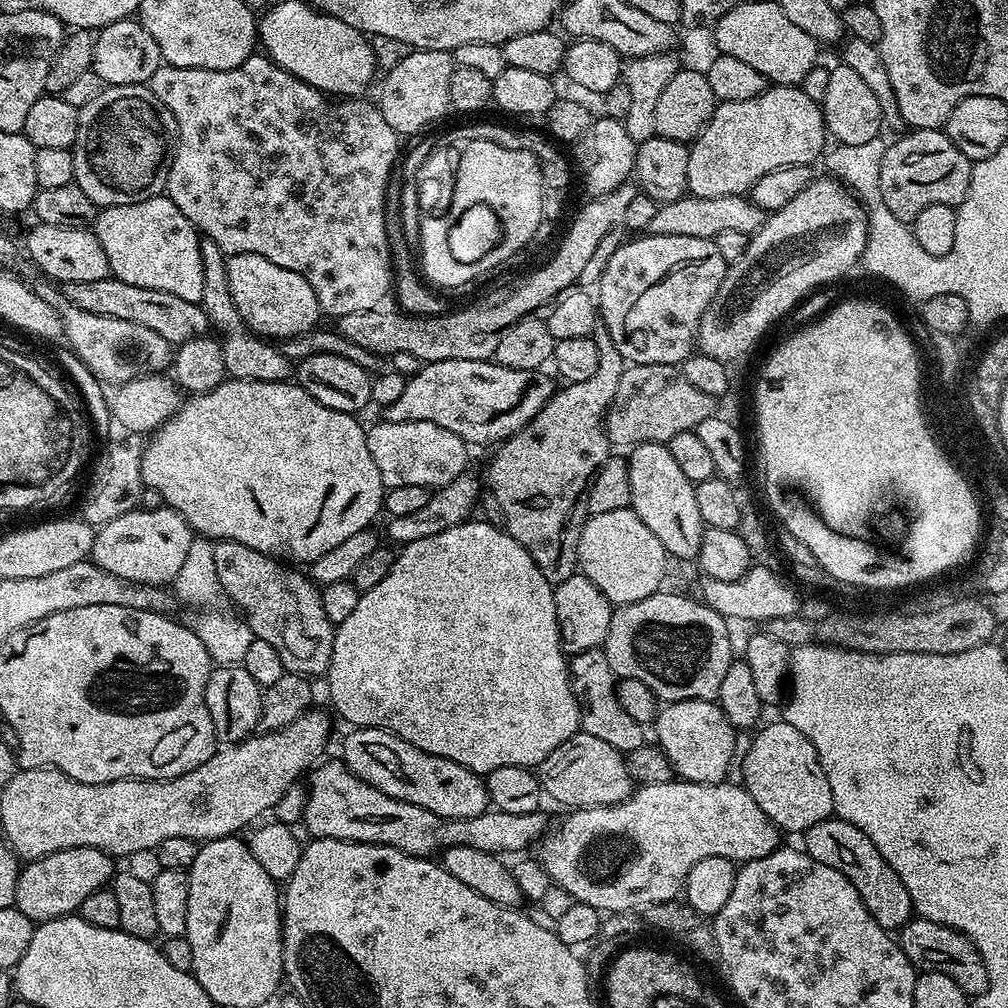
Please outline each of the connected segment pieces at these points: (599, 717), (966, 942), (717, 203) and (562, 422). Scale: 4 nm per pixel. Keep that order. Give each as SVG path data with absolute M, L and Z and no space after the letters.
M603 647L591 648L585 652L575 653L570 660L572 677L572 693L580 707L580 727L586 734L594 734L594 738L602 738L602 742L610 742L614 750L622 753L638 750L646 743L645 725L634 722L626 710L618 703L616 682L618 677L610 670L610 662L606 658Z
M913 918L899 929L898 943L906 958L920 972L937 972L954 978L970 998L981 996L988 989L988 971L970 938L950 926Z
M691 194L678 197L676 201L661 203L656 209L654 219L650 221L647 228L647 235L657 236L658 234L678 234L678 238L702 238L703 240L715 240L718 234L726 230L738 230L738 234L751 234L757 232L764 225L766 214L747 195L723 196L722 198L698 198Z
M602 322L597 323L591 337L598 346L598 370L594 370L593 376L586 378L586 382L565 383L560 386L564 388L557 387L540 413L493 451L497 452L488 464L488 488L504 519L504 531L527 550L530 558L534 558L538 570L542 570L542 574L553 586L577 575L579 536L586 521L586 497L596 473L610 458L610 441L605 428L606 413L615 401L616 387L626 367L622 354L618 354L610 338L610 330L606 330Z

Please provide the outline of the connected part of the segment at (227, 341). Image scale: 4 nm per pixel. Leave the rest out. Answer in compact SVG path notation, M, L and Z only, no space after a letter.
M204 238L200 241L200 253L204 274L202 276L202 298L199 305L208 315L209 323L218 328L224 335L222 340L222 358L226 362L228 376L233 380L257 380L274 382L288 380L293 375L294 364L280 352L273 341L256 335L245 324L238 306L234 306L234 297L230 295L230 278L226 278L228 257L213 240Z

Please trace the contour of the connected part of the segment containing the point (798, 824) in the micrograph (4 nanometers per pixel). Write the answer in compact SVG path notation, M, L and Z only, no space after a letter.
M782 718L777 719L777 724L766 724L755 733L757 736L753 738L752 745L749 746L748 753L744 756L742 786L750 794L750 798L758 802L762 814L766 814L766 818L775 822L777 828L785 833L803 834L810 826L827 820L833 815L830 782L826 782L826 774L818 762L818 754L810 738L806 738L802 730L794 730L794 726L790 726Z

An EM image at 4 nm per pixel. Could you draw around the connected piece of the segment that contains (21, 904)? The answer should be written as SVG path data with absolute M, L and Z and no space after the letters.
M97 848L58 850L49 856L27 861L20 869L16 883L14 907L33 922L56 920L60 916L79 913L82 902L100 888L109 887L114 876L113 857Z

